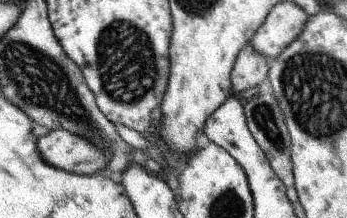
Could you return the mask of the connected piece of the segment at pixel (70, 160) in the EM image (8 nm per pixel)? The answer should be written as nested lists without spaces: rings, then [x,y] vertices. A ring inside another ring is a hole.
[[[61,127],[37,138],[36,147],[46,163],[78,175],[97,173],[110,161],[110,154],[98,149],[89,139]]]

